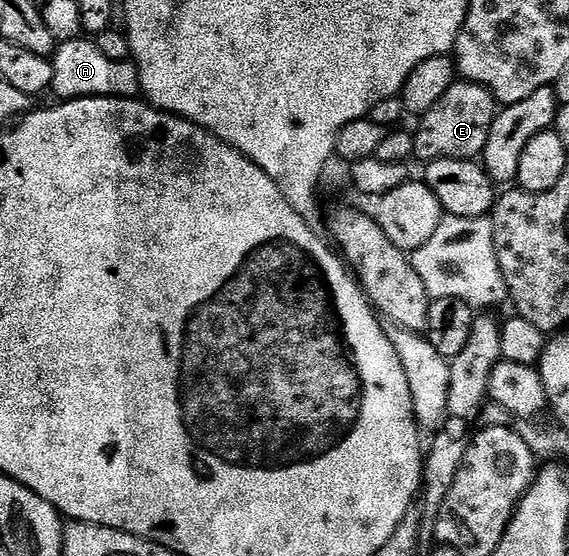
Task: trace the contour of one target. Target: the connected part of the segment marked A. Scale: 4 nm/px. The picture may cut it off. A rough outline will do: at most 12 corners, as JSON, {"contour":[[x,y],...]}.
{"contour":[[84,36],[57,45],[51,91],[135,99],[140,75]]}

